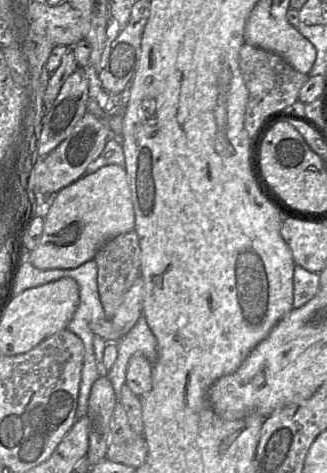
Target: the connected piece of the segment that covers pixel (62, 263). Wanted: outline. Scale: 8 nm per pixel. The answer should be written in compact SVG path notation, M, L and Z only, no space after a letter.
M107 165L64 187L57 192L44 220L39 245L29 253L29 261L36 268L75 269L93 259L109 240L134 230L134 208L125 169Z

